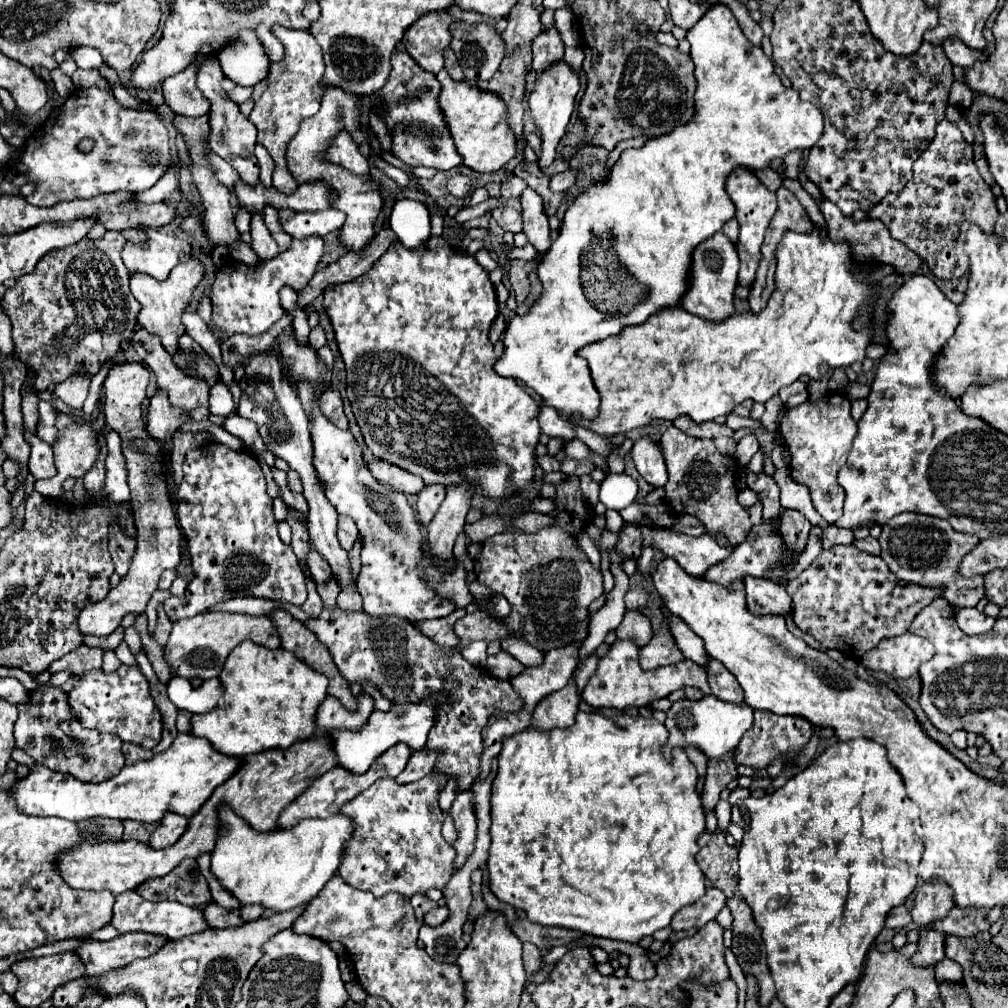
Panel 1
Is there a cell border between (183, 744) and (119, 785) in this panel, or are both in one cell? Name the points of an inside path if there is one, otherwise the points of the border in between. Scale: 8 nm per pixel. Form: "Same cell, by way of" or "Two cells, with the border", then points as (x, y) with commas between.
Same cell, by way of (155, 767)

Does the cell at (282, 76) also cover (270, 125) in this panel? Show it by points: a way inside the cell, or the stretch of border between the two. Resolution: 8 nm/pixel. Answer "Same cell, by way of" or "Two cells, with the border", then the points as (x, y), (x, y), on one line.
Same cell, by way of (274, 115), (269, 124)

